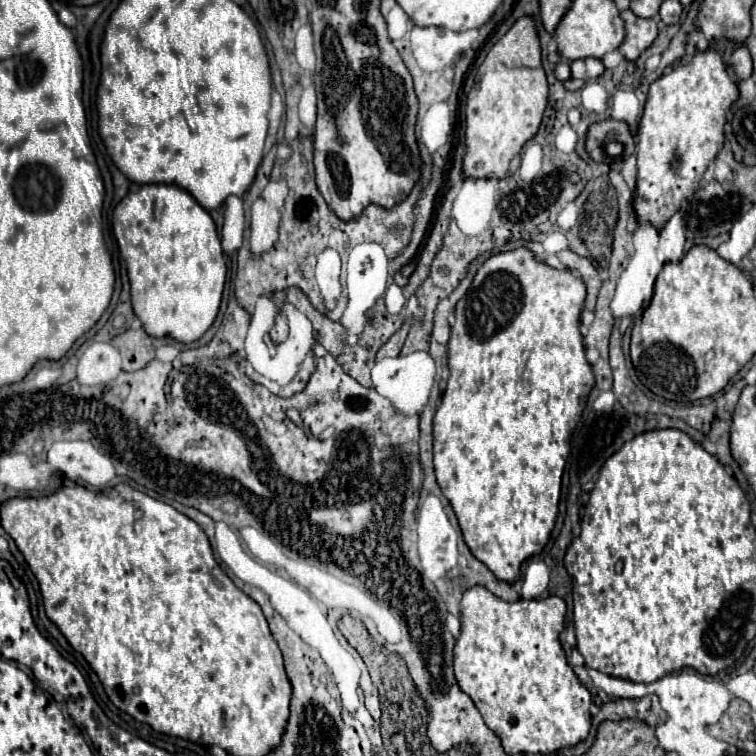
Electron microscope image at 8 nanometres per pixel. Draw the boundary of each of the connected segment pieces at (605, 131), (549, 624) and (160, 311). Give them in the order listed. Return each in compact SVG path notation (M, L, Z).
M602 120L602 122L594 122L588 126L588 134L586 134L586 152L590 154L590 158L594 162L604 162L604 164L612 164L618 158L612 158L606 154L606 146L610 142L620 142L622 144L622 154L620 158L626 158L634 152L634 140L632 134L628 130L626 122L616 122L616 120Z
M474 586L464 592L460 610L462 632L454 648L454 674L460 688L474 700L486 726L500 738L504 750L508 754L552 754L584 742L592 726L592 694L568 666L560 644L566 602L558 596L504 602L484 586Z
M144 184L138 186L138 190L128 192L114 208L112 227L121 258L126 260L128 268L132 308L144 330L154 338L170 334L182 344L198 340L212 326L218 314L226 282L226 259L216 224L208 210L176 184Z

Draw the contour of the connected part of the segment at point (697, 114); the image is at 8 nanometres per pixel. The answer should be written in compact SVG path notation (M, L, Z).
M716 50L696 52L692 62L660 76L648 92L644 116L638 128L638 178L634 212L640 220L662 230L682 202L700 186L708 164L724 142L726 108L738 98L736 82L730 80L726 64Z

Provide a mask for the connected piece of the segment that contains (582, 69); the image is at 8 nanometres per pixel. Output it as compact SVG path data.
M582 58L572 62L572 78L582 78L582 80L596 80L602 76L604 66L598 58Z

